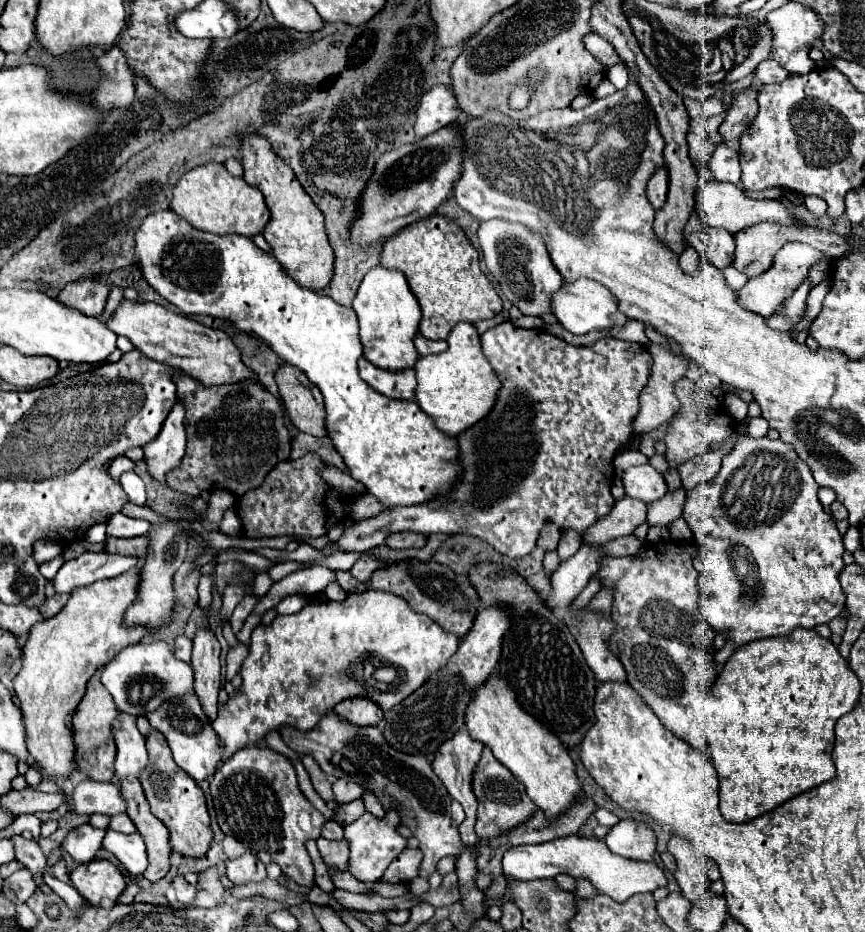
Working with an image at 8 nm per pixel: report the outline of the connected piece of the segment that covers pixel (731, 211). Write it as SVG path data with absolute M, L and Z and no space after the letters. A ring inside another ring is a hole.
M711 180L711 182L707 182L699 188L697 198L695 198L695 211L703 224L725 228L731 234L737 234L743 228L751 228L751 224L761 224L761 222L775 222L775 224L781 224L781 226L797 226L797 228L807 226L799 218L789 214L785 204L781 204L777 200L771 200L771 198L753 200L753 198L745 196L745 192L739 184L717 182L717 180Z

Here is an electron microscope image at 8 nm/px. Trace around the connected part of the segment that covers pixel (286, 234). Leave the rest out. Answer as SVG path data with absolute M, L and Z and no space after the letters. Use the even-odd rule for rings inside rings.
M241 132L241 166L245 172L245 180L259 188L267 200L267 208L271 212L271 220L267 222L263 236L273 250L277 262L281 262L283 270L299 284L309 290L321 290L329 284L333 276L333 250L325 236L323 214L309 200L309 194L301 188L293 170L281 160L269 140L255 132Z

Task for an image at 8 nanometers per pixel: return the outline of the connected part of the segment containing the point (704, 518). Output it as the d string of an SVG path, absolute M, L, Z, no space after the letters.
M741 436L733 450L727 452L725 460L721 462L721 470L719 474L709 480L707 484L701 484L697 488L693 488L687 494L687 502L683 508L683 518L687 520L687 524L691 526L691 530L695 532L695 538L699 542L705 544L705 548L701 548L695 564L699 570L699 590L701 590L701 612L705 614L705 618L709 620L709 624L717 630L729 632L729 640L733 640L737 646L747 644L751 640L761 640L761 638L771 638L771 636L783 636L783 634L791 634L795 628L815 628L817 624L823 622L831 622L835 616L839 616L845 610L845 592L837 580L837 572L841 572L841 568L845 566L841 556L845 552L843 542L841 542L841 534L835 528L835 520L833 516L823 512L823 506L817 500L817 482L813 480L809 466L805 462L801 462L801 458L797 456L797 452L781 442L781 440L769 440L765 438L751 438L751 436Z

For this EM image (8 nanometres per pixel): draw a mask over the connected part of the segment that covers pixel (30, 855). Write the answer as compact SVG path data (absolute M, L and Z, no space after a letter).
M13 836L13 848L15 848L15 860L19 860L21 864L25 864L33 876L41 876L41 870L45 866L45 856L41 852L41 848L37 846L35 840L25 840L23 836Z

